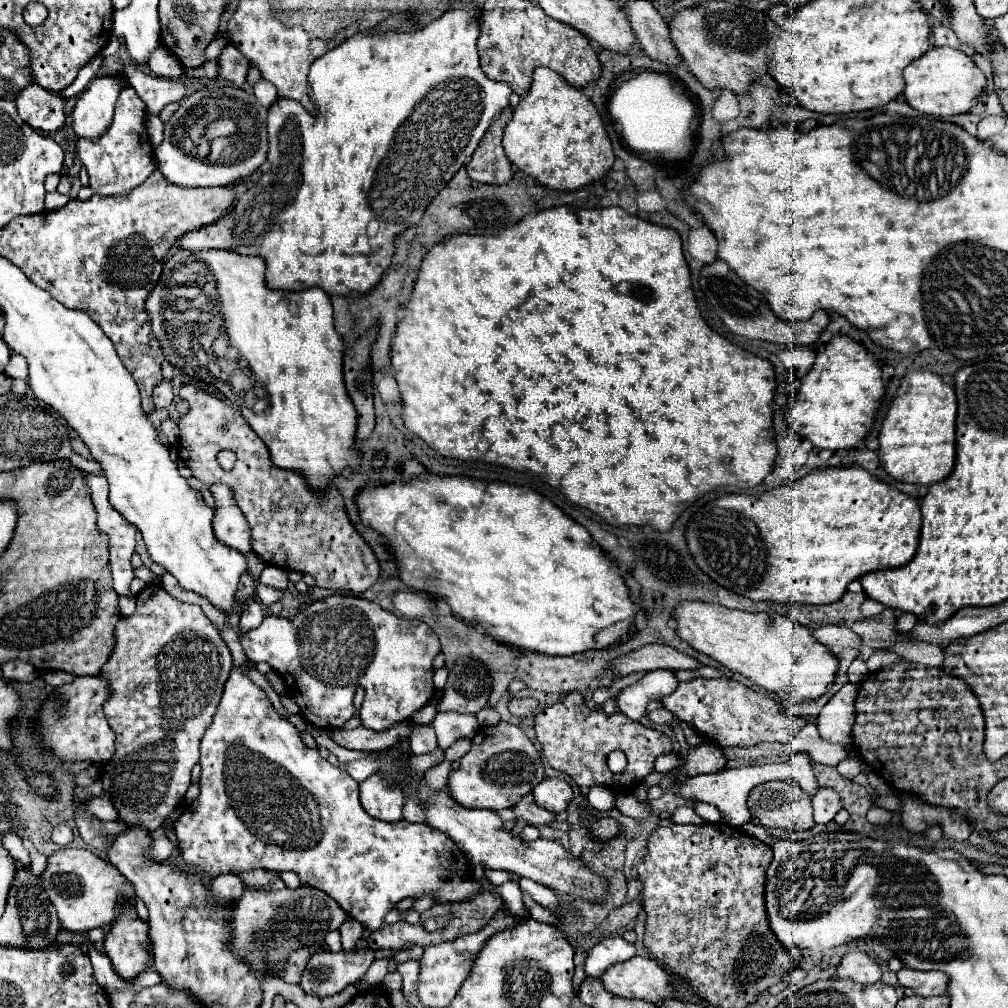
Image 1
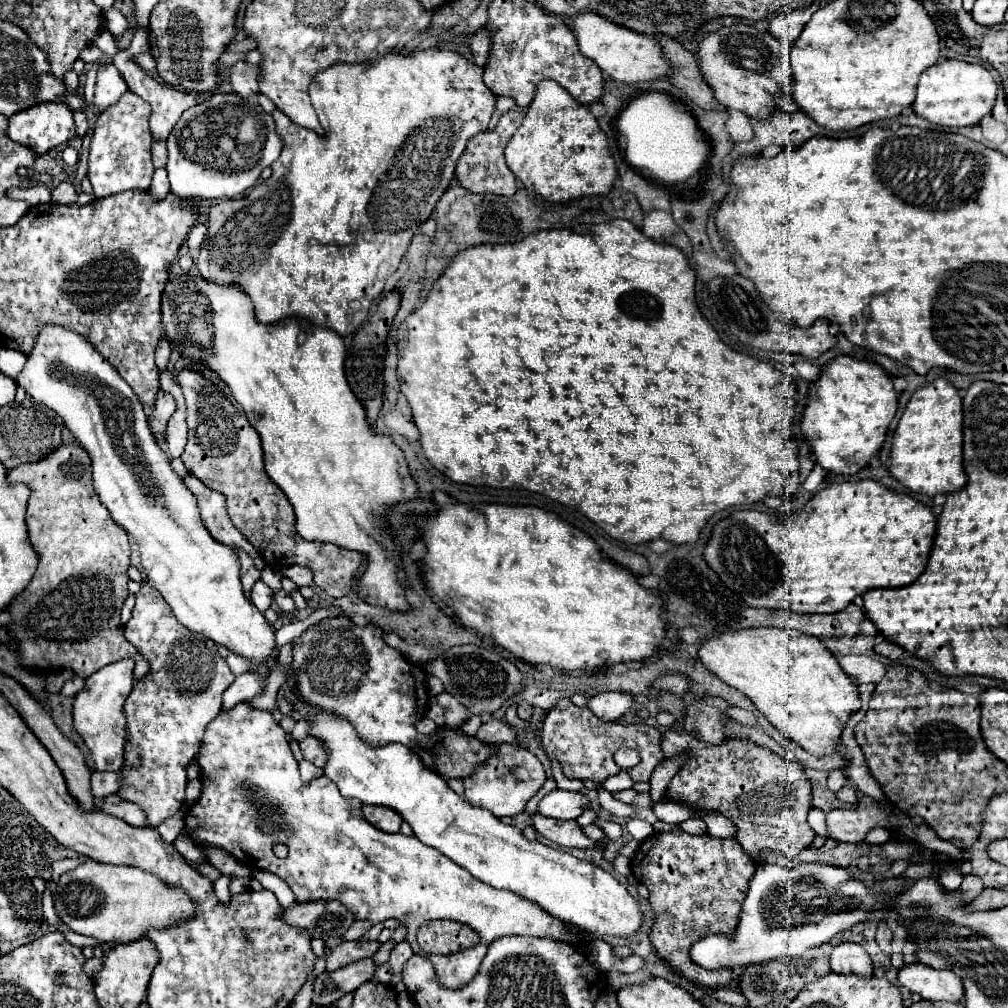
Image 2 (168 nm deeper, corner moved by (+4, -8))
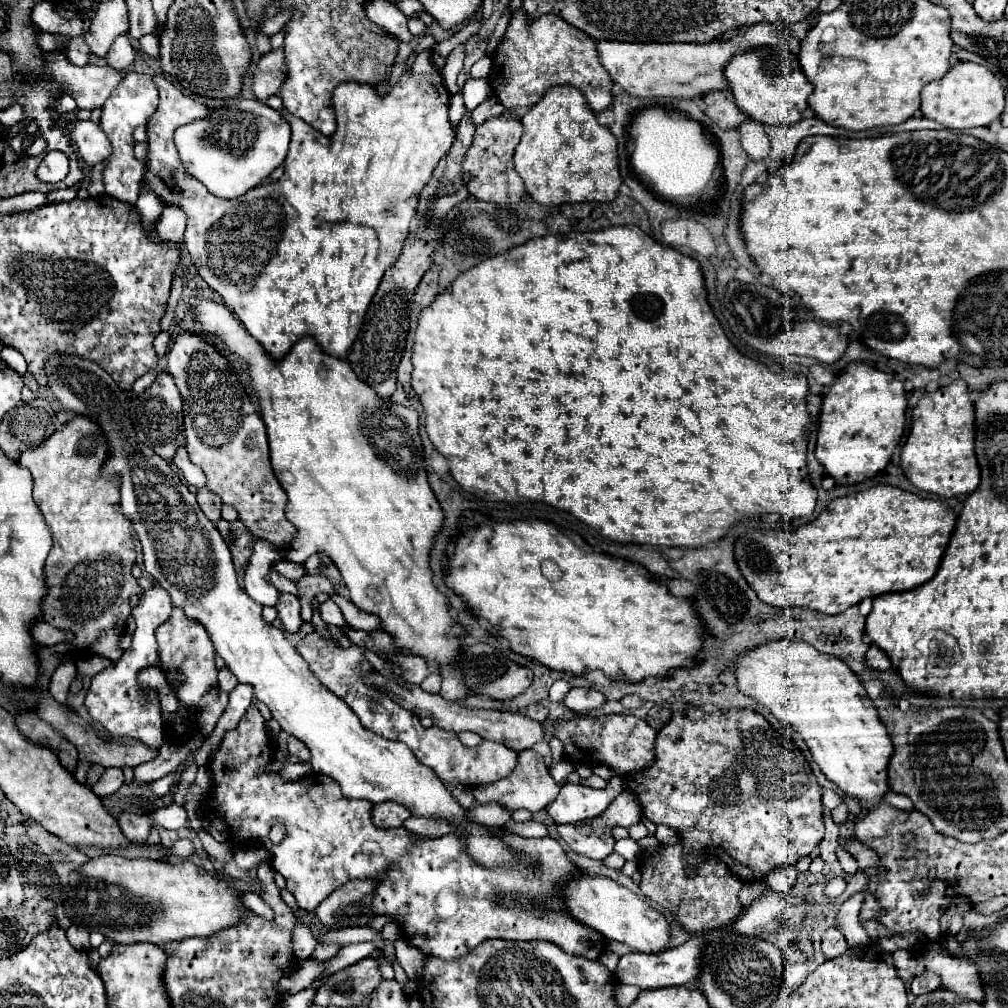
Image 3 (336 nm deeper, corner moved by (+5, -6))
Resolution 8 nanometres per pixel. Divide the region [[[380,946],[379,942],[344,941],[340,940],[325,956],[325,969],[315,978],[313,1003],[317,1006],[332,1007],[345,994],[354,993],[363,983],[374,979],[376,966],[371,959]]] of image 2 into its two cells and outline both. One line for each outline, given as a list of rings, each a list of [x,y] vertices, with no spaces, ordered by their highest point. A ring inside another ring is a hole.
[[[340,940],[337,946],[332,948],[325,956],[324,971],[333,972],[338,968],[344,968],[347,964],[352,964],[352,962],[363,960],[363,958],[372,958],[379,946],[380,943],[376,941],[358,942]]]
[[[363,958],[333,972],[320,973],[314,981],[312,1004],[332,1007],[345,994],[356,992],[363,983],[374,979],[376,966],[373,963],[371,958]]]

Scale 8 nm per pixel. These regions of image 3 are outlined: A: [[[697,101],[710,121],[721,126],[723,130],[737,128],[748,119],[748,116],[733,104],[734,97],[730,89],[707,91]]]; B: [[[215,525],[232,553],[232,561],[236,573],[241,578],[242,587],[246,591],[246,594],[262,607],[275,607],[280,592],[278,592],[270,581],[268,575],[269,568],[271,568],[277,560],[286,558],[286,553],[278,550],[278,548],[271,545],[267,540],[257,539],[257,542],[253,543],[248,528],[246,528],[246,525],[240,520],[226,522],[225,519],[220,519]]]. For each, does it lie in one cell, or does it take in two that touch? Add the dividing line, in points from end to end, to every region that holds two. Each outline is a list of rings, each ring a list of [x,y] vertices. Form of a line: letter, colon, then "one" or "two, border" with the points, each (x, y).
A: one
B: two, border (253, 543), (252, 553), (241, 579)

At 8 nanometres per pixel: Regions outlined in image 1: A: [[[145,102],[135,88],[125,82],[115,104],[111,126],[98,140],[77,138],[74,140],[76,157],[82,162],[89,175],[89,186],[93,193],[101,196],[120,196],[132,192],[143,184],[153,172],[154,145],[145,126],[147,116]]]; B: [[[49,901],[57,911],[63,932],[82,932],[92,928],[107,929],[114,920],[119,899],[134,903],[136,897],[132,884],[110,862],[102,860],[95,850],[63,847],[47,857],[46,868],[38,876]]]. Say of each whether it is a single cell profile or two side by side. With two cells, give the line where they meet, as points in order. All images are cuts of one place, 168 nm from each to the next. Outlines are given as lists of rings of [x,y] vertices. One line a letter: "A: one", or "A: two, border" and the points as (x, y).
A: one
B: one

